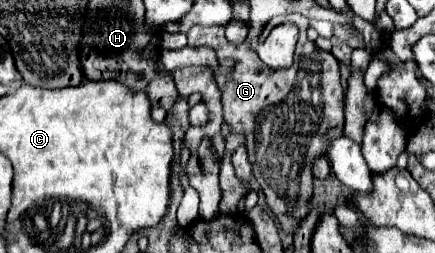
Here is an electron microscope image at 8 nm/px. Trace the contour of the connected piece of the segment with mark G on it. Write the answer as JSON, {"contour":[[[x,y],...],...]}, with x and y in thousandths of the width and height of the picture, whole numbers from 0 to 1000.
{"contour":[[[451,103],[451,111],[437,111],[437,119],[428,126],[428,142],[432,142],[432,174],[437,174],[437,182],[478,174],[478,182],[487,182],[487,190],[497,198],[497,213],[501,213],[501,229],[506,229],[506,261],[492,269],[492,308],[497,308],[501,348],[510,356],[515,474],[533,498],[533,522],[556,522],[556,530],[566,538],[566,585],[570,585],[579,680],[584,680],[584,696],[589,696],[589,711],[593,711],[593,727],[598,727],[598,743],[602,743],[602,767],[607,767],[607,783],[611,783],[611,806],[616,806],[616,822],[625,830],[630,862],[639,862],[644,901],[648,901],[657,925],[676,925],[676,917],[685,909],[690,877],[694,877],[694,870],[703,862],[703,846],[708,846],[708,806],[713,806],[717,743],[722,743],[722,735],[717,735],[717,704],[722,704],[722,696],[717,696],[717,648],[722,648],[722,632],[726,632],[731,617],[749,617],[754,569],[759,569],[772,538],[786,538],[786,506],[791,506],[791,364],[786,364],[786,332],[782,332],[782,261],[777,261],[772,229],[768,229],[759,206],[740,206],[740,198],[722,190],[713,213],[680,229],[676,253],[671,253],[667,269],[657,269],[657,277],[625,277],[625,269],[616,269],[593,221],[579,221],[584,206],[570,190],[566,166],[552,174],[552,182],[524,174],[524,158],[515,150],[515,111],[469,111],[469,103]]]}

